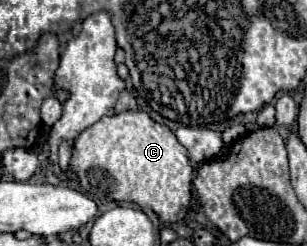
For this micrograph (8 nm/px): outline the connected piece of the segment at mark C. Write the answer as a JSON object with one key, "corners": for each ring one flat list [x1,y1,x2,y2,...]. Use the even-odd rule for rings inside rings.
{"corners":[[123,111,119,115,103,117,95,125,87,127,73,143,71,169,77,173,81,187,91,193,91,197,101,201,111,199,137,203,141,209,153,209,163,223,181,221,181,211,185,211,191,201,193,167,189,165,187,149,177,141,175,133,167,125,153,121,145,111]]}

